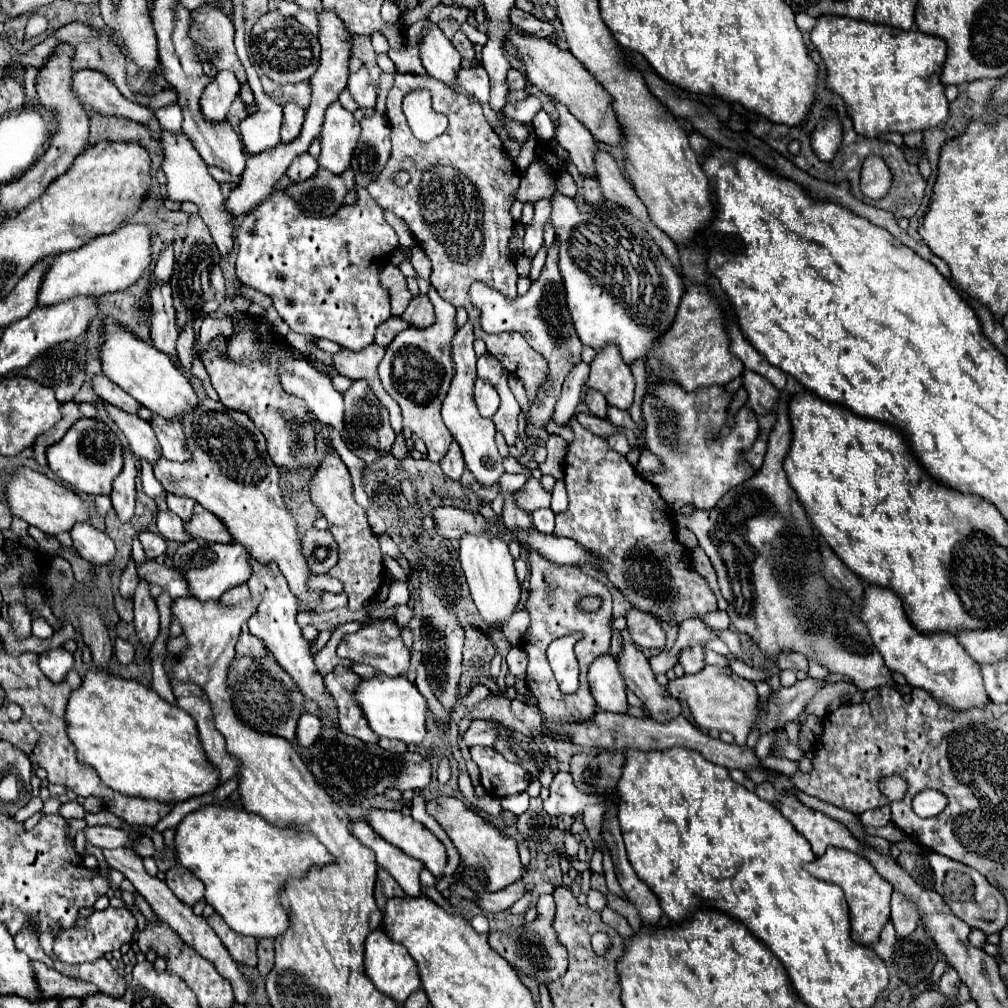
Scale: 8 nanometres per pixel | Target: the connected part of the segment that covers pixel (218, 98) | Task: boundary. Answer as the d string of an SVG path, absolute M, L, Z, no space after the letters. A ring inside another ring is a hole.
M216 72L214 80L204 88L200 98L200 110L206 122L218 124L226 120L232 100L238 96L240 82L232 72Z

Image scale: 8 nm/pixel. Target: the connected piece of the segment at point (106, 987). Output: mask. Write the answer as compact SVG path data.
M100 958L96 962L90 962L90 964L78 964L78 966L72 966L72 964L64 966L60 960L54 960L54 962L56 962L56 968L64 976L84 980L84 982L94 982L100 988L102 994L118 998L118 996L122 996L126 992L124 978L104 958Z

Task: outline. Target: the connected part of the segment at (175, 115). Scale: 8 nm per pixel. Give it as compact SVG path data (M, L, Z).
M174 102L170 106L158 108L156 110L156 118L158 118L158 122L160 122L162 128L168 128L172 132L178 132L180 130L180 124L182 124L182 106L178 102Z

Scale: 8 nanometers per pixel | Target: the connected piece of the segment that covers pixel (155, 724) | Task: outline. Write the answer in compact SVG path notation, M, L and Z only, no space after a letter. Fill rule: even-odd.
M88 670L80 688L76 688L72 694L70 694L70 700L68 700L68 706L66 706L66 730L68 730L68 738L72 742L72 746L76 748L76 754L78 754L78 762L80 764L86 764L90 766L92 770L96 770L96 774L100 776L100 780L110 786L112 790L116 792L122 792L126 796L136 796L136 798L152 798L152 800L160 800L160 802L182 802L182 800L188 800L192 796L202 796L206 792L212 792L218 784L216 784L216 768L208 768L208 762L204 760L204 752L200 752L200 740L198 740L198 732L196 732L196 724L194 720L180 708L176 706L170 706L168 702L164 702L152 688L136 682L136 680L124 680L124 678L116 678L116 676L110 676L108 672L104 670Z

